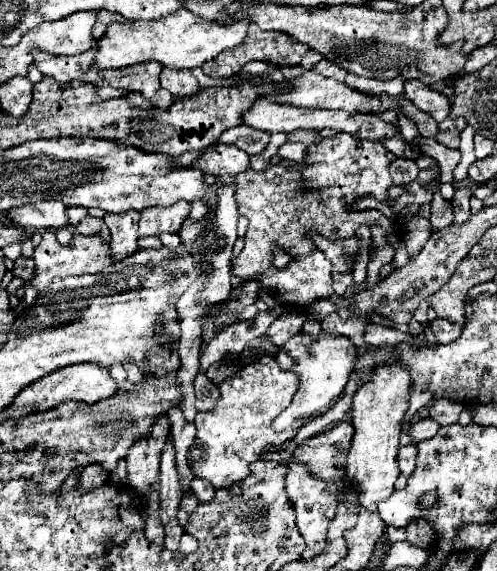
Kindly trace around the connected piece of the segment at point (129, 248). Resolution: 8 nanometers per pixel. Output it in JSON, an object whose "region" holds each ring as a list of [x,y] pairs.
{"region":[[[127,211],[123,215],[107,213],[103,221],[111,229],[111,251],[115,261],[133,255],[137,251],[137,239],[139,239],[137,233],[139,213],[137,211]]]}

